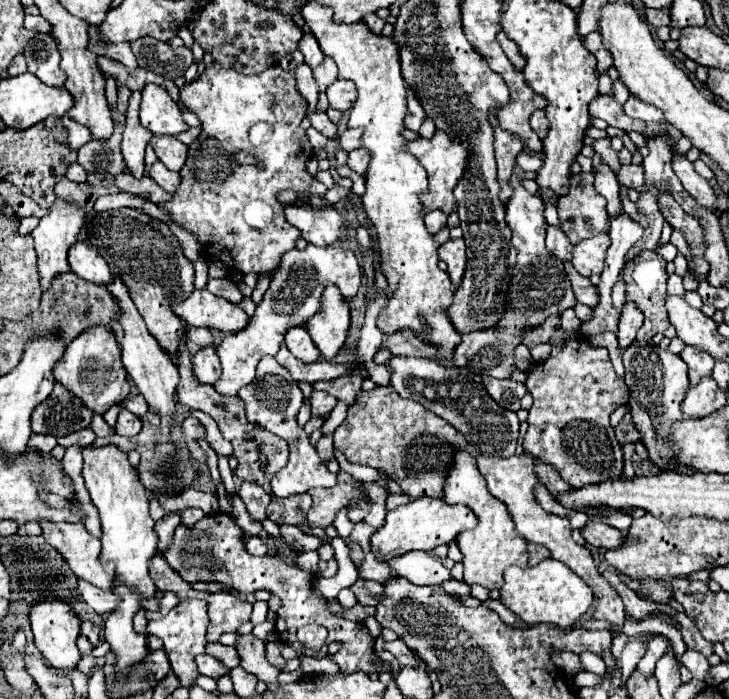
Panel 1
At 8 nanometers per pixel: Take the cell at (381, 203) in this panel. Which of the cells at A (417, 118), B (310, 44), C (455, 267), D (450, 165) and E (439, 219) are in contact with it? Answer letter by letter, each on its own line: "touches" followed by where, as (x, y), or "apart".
A: touches (406, 107)
B: touches (317, 42)
C: touches (450, 279)
D: touches (425, 172)
E: touches (426, 226)

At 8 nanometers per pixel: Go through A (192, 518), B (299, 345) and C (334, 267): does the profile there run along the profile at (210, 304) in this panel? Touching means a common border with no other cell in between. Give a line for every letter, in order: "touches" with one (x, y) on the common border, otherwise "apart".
A: apart
B: apart
C: touches (241, 329)

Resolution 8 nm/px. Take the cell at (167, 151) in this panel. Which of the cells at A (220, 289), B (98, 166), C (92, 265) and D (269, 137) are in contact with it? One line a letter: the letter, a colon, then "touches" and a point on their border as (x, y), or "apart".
A: apart
B: apart
C: apart
D: touches (185, 158)

